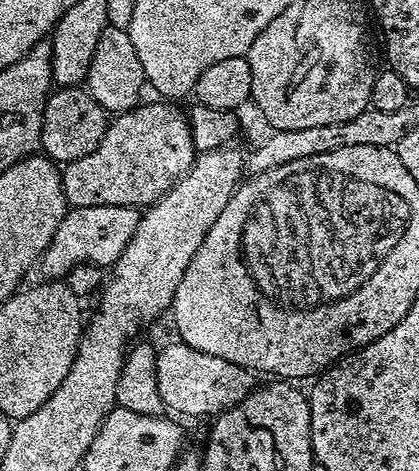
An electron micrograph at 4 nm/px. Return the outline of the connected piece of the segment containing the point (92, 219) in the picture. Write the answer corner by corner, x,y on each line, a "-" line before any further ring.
80,205
64,215
52,243
36,262
36,269
46,279
62,279
78,265
113,266
120,259
124,247
136,235
140,213
132,205

